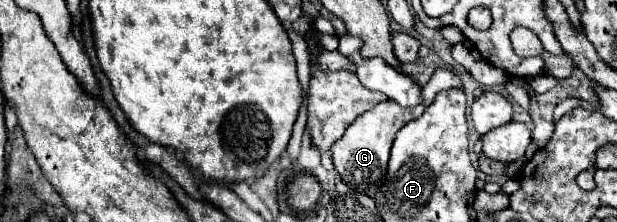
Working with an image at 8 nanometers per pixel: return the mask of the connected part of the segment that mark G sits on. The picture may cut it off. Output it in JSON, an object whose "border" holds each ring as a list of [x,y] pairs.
{"border":[[[438,68],[430,82],[426,86],[422,86],[424,92],[424,100],[418,106],[412,108],[402,108],[398,106],[394,100],[386,100],[380,102],[378,106],[374,106],[374,110],[368,110],[366,114],[360,115],[348,128],[346,134],[334,142],[334,148],[330,148],[332,154],[332,162],[336,172],[340,174],[342,182],[350,188],[350,190],[358,190],[360,194],[370,194],[372,198],[378,192],[378,186],[382,186],[386,182],[386,170],[388,170],[388,158],[390,158],[390,146],[394,142],[396,132],[408,124],[410,120],[416,120],[422,116],[422,112],[432,104],[434,96],[442,90],[448,88],[462,88],[462,80],[460,76],[456,76],[454,72],[446,70],[446,68]]]}

